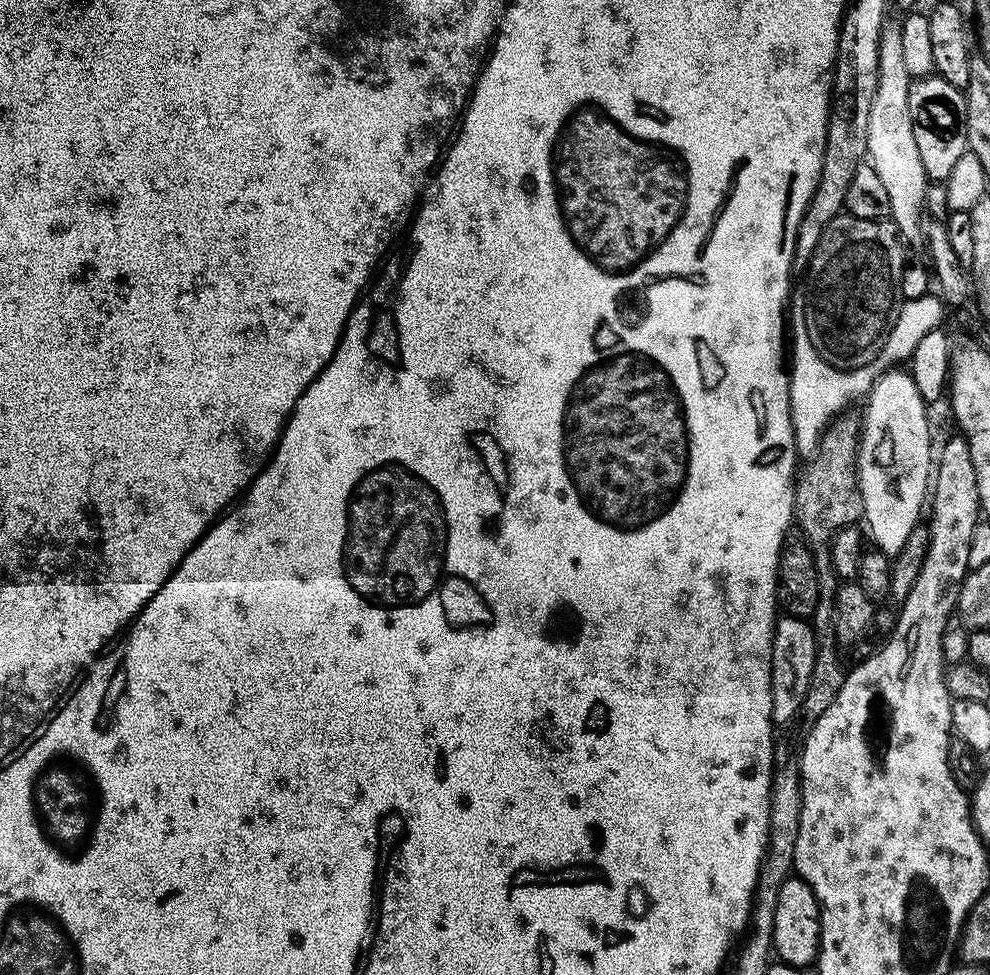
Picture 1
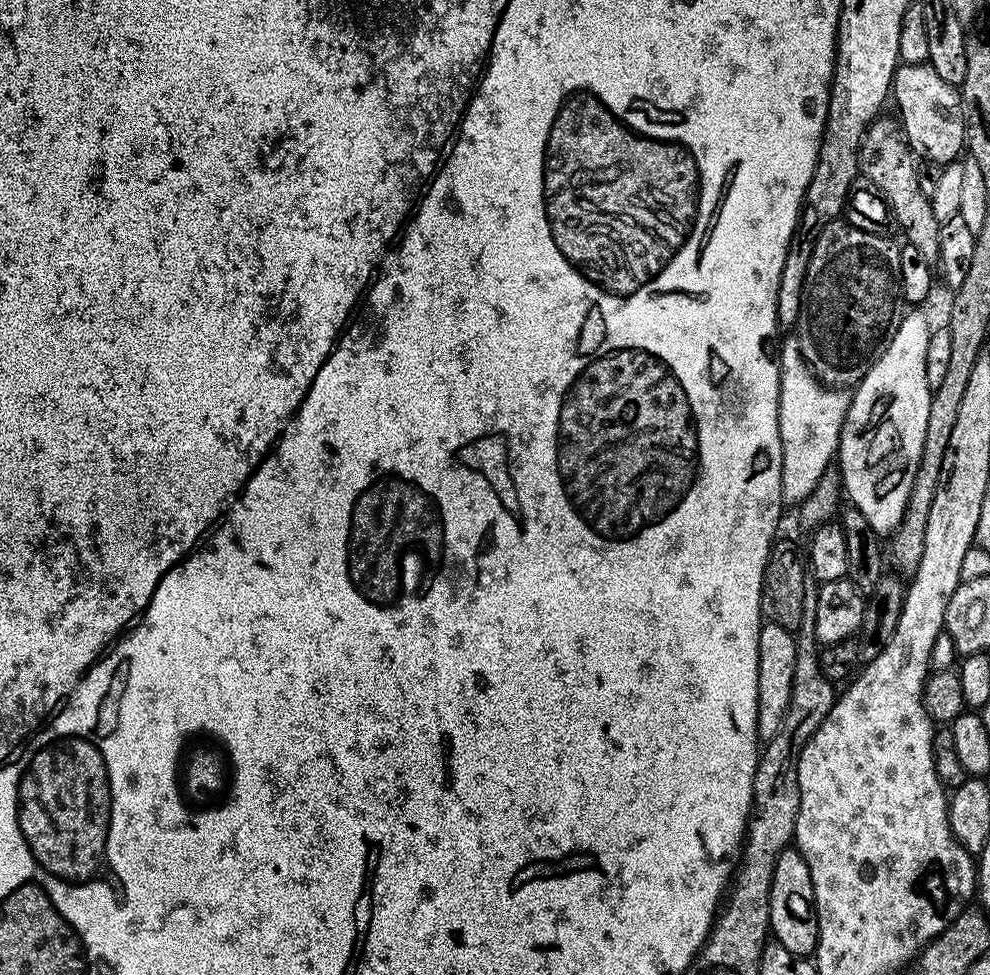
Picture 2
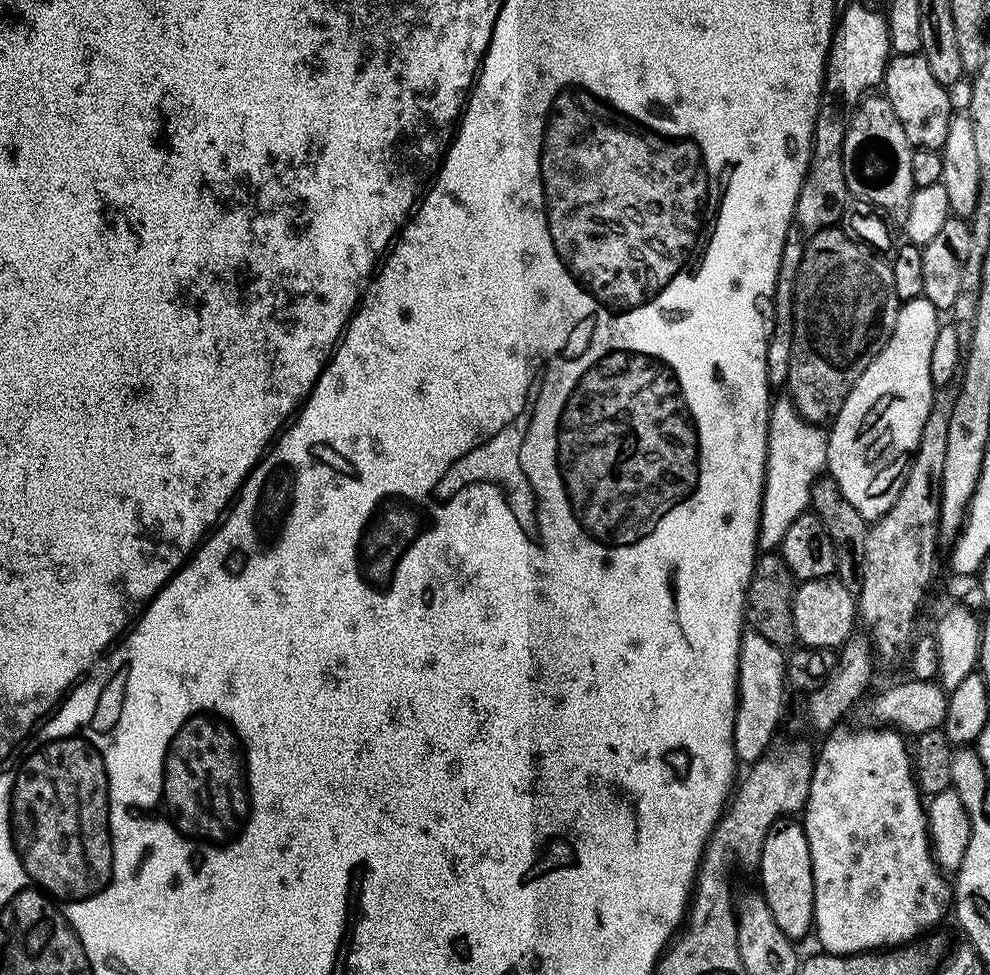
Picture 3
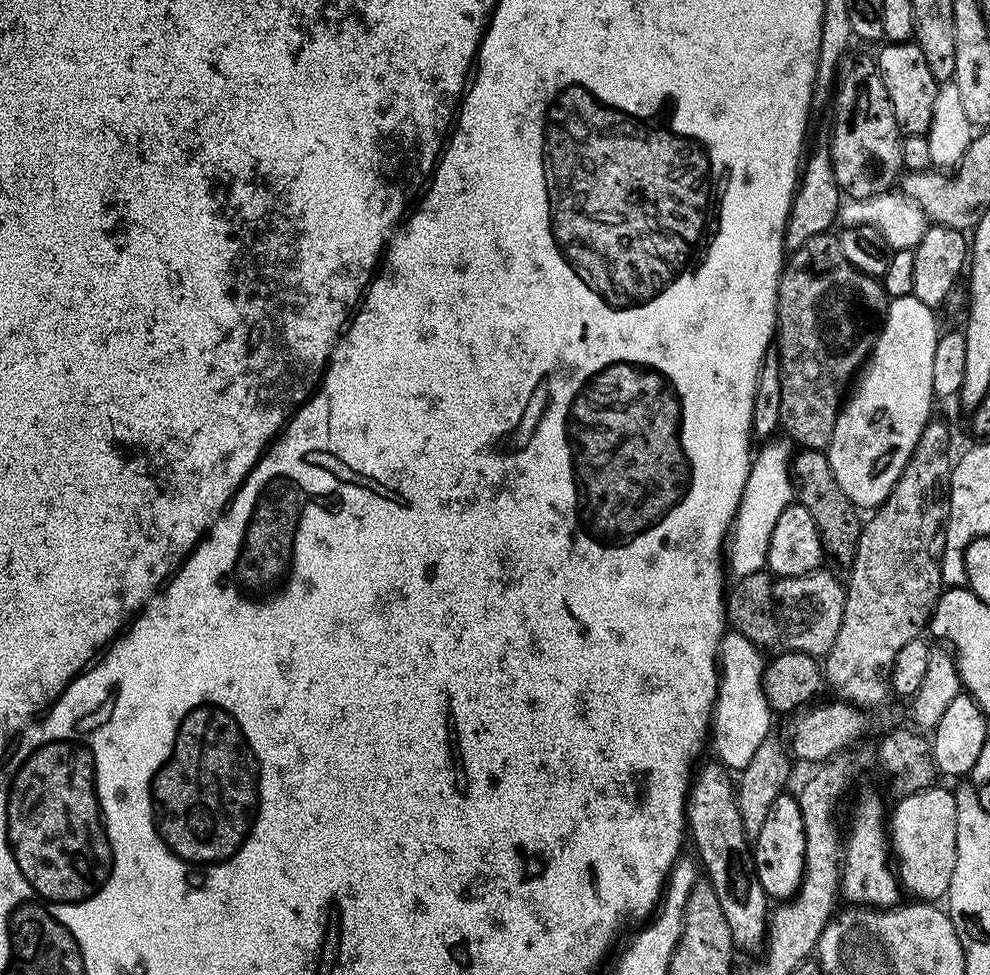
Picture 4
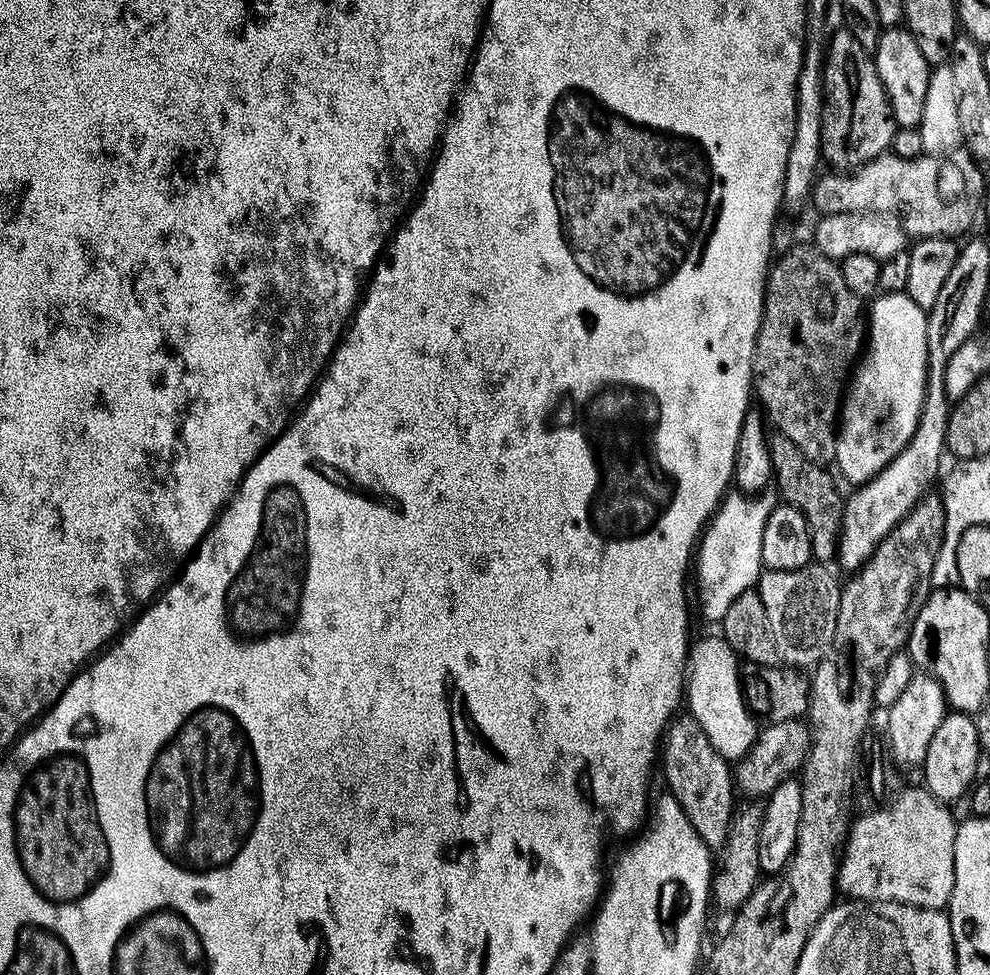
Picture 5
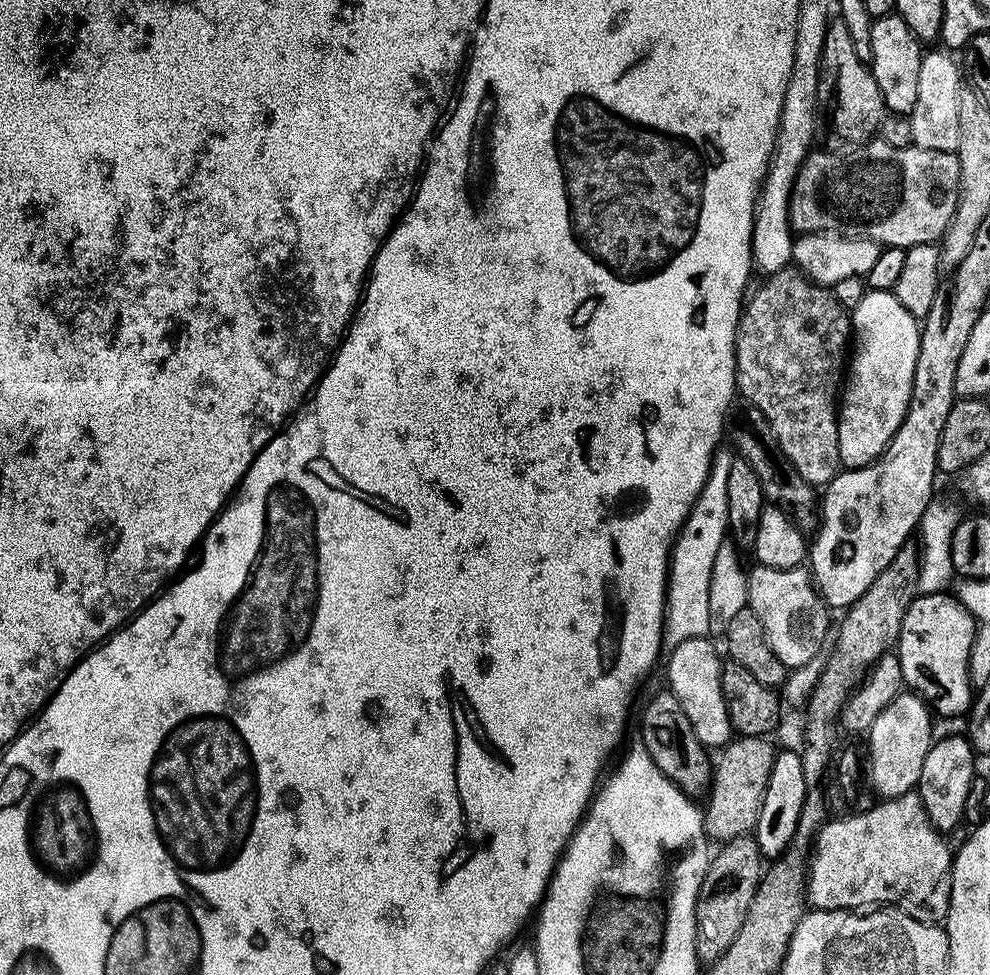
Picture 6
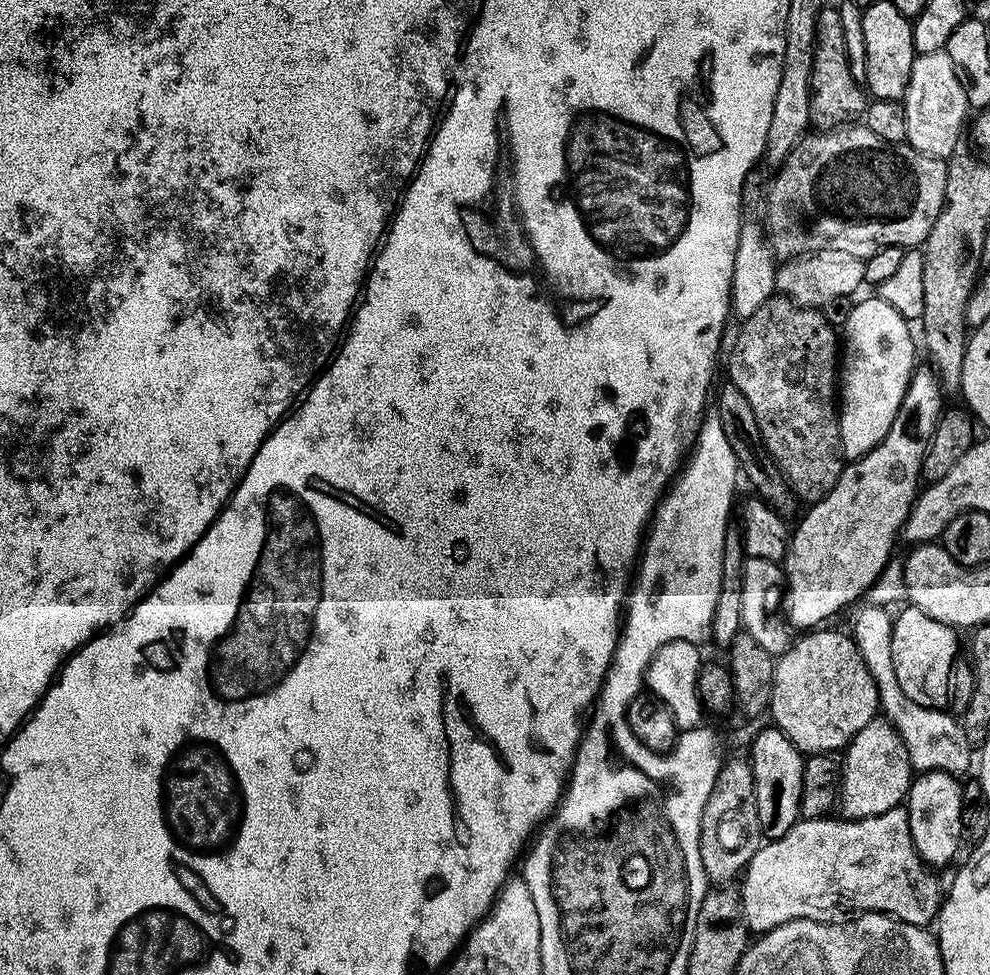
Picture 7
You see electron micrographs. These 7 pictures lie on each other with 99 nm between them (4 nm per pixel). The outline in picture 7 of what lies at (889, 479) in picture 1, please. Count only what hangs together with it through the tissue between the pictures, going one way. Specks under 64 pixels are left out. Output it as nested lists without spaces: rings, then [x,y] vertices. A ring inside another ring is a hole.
[[[860,300],[848,312],[848,321],[842,328],[842,363],[838,368],[838,411],[840,413],[840,449],[849,461],[865,456],[874,446],[886,438],[890,426],[894,426],[894,418],[898,414],[898,406],[902,406],[902,398],[906,394],[906,386],[910,382],[917,367],[916,344],[912,341],[909,321],[894,310],[885,300]]]

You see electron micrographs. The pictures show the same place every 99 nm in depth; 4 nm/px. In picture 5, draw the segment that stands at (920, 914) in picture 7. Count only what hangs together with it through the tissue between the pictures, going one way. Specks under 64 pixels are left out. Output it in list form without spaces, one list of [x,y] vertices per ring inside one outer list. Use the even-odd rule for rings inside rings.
[[[905,787],[891,801],[892,805],[881,806],[874,812],[855,817],[848,829],[848,839],[842,849],[840,868],[836,871],[836,887],[845,897],[856,902],[896,900],[919,908],[947,909],[954,890],[954,838],[958,820],[952,817],[947,803],[934,799],[927,788]]]

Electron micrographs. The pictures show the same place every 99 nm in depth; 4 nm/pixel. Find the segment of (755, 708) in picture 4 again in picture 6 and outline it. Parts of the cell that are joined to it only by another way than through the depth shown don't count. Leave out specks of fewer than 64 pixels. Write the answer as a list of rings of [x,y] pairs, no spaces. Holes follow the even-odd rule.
[[[699,636],[682,642],[677,648],[671,649],[668,660],[667,687],[671,689],[675,698],[682,704],[690,725],[694,728],[698,742],[708,750],[724,748],[734,733],[731,719],[728,716],[727,702],[724,700],[720,670],[722,657],[716,653],[716,648],[711,644],[711,639]]]

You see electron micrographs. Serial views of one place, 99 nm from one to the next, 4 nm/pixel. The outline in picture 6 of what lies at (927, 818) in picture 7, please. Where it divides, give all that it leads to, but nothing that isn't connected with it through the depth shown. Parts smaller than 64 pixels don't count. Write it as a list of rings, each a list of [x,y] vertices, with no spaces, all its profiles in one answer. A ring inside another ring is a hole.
[[[967,735],[944,736],[935,741],[932,749],[926,754],[926,762],[922,762],[922,774],[918,791],[926,806],[926,814],[939,832],[949,834],[956,827],[961,827],[966,806],[966,793],[970,791],[970,782],[974,775],[972,769],[974,753],[968,743]]]

